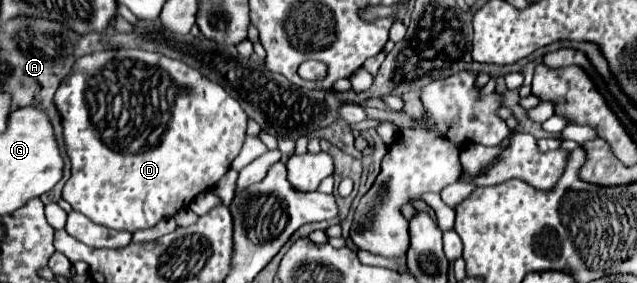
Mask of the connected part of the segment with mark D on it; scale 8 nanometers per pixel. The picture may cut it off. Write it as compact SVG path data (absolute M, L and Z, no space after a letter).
M117 49L117 51L103 51L95 55L95 61L91 57L85 57L79 61L79 65L73 69L67 79L59 85L55 97L55 107L61 115L61 127L63 127L63 141L65 141L65 151L71 159L71 177L63 187L63 199L79 213L87 215L93 223L109 227L109 229L125 229L125 231L137 231L137 229L147 229L153 227L159 219L163 217L173 217L179 209L187 207L199 193L209 191L215 187L215 183L229 171L231 161L235 155L241 151L241 145L245 141L245 127L247 127L247 115L239 107L239 101L231 99L219 83L207 79L199 69L189 67L187 63L181 63L179 59L169 59L165 55L159 55L155 51L143 51L143 49Z

